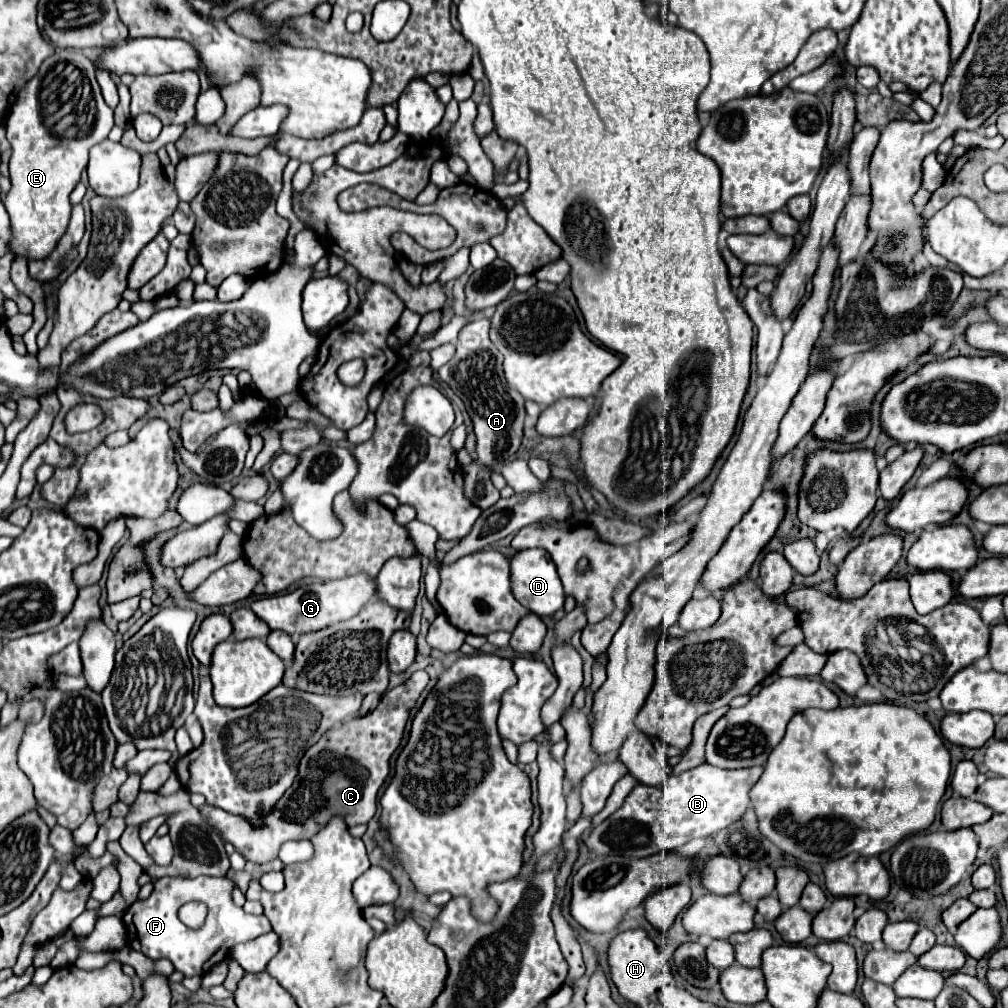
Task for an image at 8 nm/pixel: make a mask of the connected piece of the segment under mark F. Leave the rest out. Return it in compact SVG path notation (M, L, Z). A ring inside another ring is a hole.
M160 878L154 882L154 890L150 898L144 902L134 902L126 910L128 922L128 942L138 952L146 954L148 958L168 958L174 964L176 972L182 972L184 976L204 976L214 964L222 962L228 952L234 948L234 944L254 940L266 932L272 930L270 920L266 920L264 914L254 916L246 914L240 906L232 902L232 886L234 882L228 878ZM198 900L208 906L208 916L204 926L200 928L188 928L178 918L178 910L182 904Z

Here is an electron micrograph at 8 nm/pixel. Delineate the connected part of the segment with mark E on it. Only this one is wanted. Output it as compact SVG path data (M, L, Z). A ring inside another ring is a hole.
M56 50L48 60L42 62L38 74L26 82L26 86L18 92L14 106L10 108L8 120L6 120L6 138L12 144L12 158L10 158L10 180L12 188L4 200L4 206L12 220L12 252L22 254L28 260L48 256L50 248L54 248L56 240L66 232L66 224L70 220L70 194L80 182L80 174L88 164L88 150L102 142L108 132L114 126L112 108L106 106L100 86L94 76L94 64L84 54L80 56L78 50ZM58 60L84 60L84 72L92 80L92 98L94 98L94 122L92 130L88 128L88 134L82 136L82 140L70 140L70 138L54 138L48 130L48 124L44 124L44 90L46 84L42 76L48 76L48 70L58 64ZM42 108L42 112L40 112ZM70 140L70 142L66 142Z

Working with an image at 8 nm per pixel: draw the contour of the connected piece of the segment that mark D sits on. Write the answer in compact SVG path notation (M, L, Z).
M542 548L522 550L512 558L510 568L512 568L514 596L518 596L518 602L522 602L522 606L530 608L530 612L544 618L544 616L552 616L564 608L564 600L566 600L564 586L556 572L556 564L552 562L552 558L546 550L542 550Z

